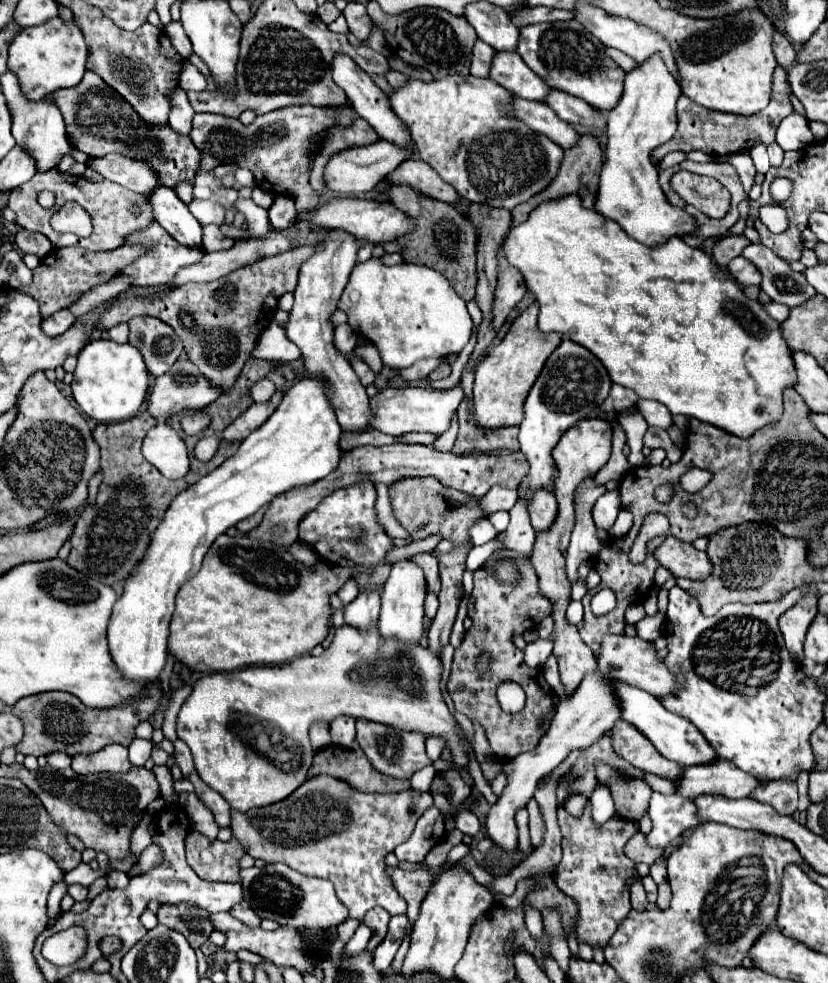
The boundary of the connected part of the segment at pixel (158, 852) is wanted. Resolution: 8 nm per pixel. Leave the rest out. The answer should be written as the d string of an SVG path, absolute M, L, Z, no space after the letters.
M156 844L149 845L140 855L139 862L128 872L129 877L142 874L163 859L163 851Z

